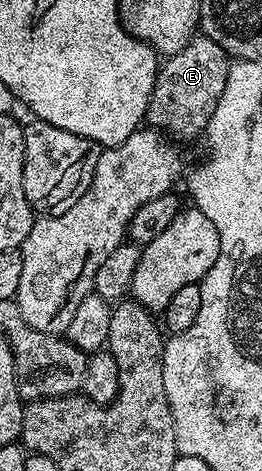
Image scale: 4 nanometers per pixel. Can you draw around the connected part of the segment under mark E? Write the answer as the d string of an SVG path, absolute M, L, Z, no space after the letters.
M203 34L193 36L178 54L167 57L159 65L148 103L147 123L153 129L163 130L176 142L203 137L214 109L218 107L218 98L222 98L222 90L226 90L229 63L226 50L222 50L218 42Z

